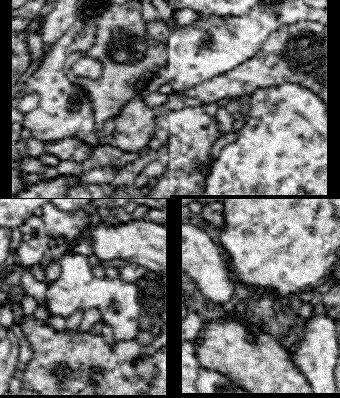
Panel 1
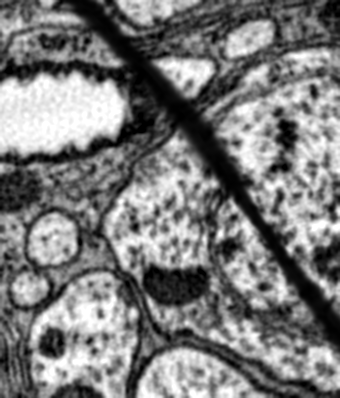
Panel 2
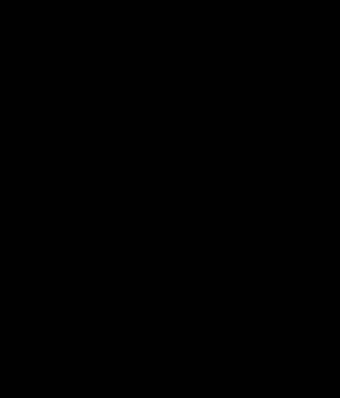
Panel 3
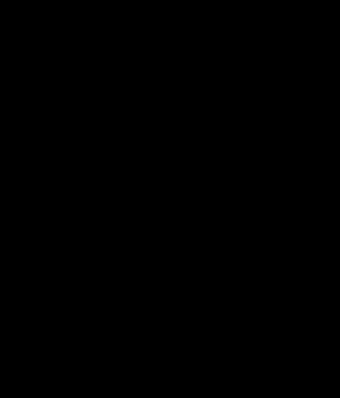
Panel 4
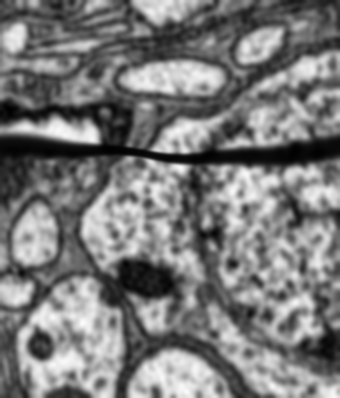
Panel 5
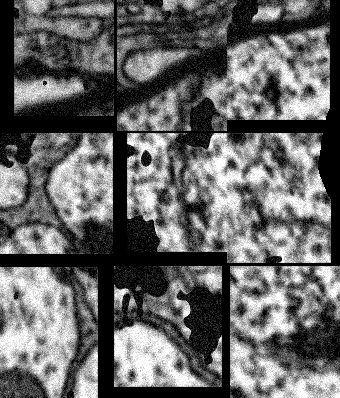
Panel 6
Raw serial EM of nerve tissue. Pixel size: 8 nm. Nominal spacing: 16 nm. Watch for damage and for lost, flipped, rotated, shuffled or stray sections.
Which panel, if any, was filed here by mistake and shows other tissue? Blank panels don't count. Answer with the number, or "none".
1

